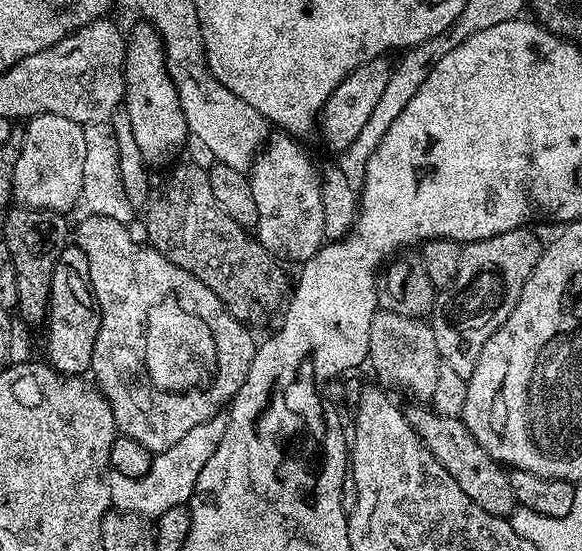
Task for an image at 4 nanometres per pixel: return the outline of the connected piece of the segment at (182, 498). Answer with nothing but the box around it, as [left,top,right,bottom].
[108,414,227,518]

